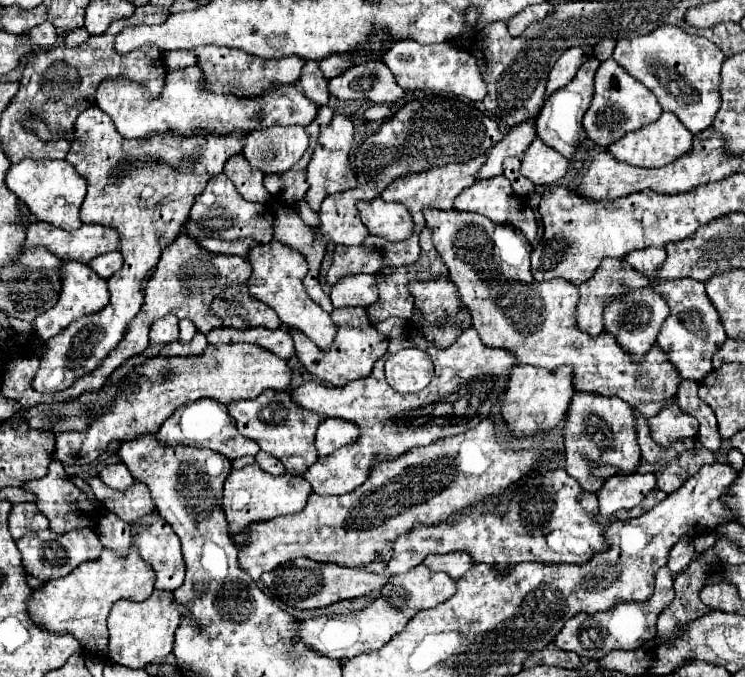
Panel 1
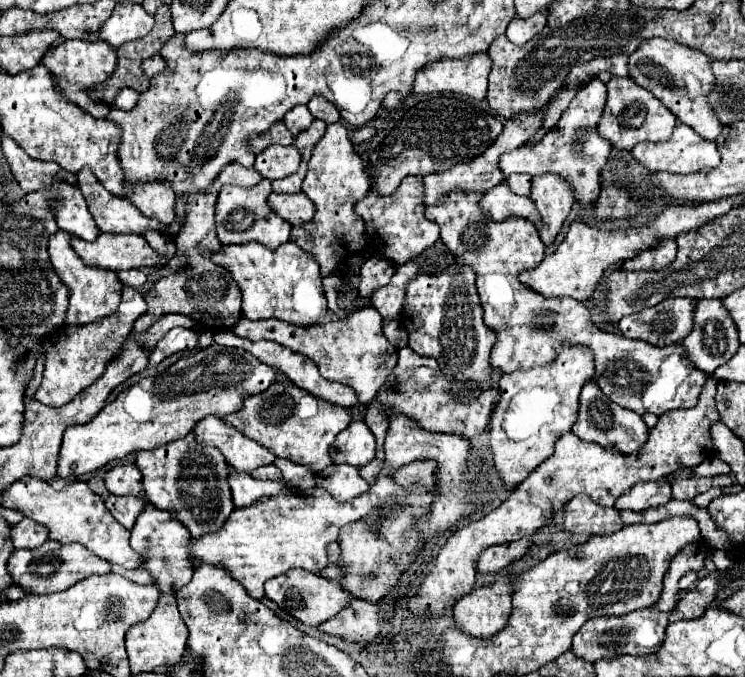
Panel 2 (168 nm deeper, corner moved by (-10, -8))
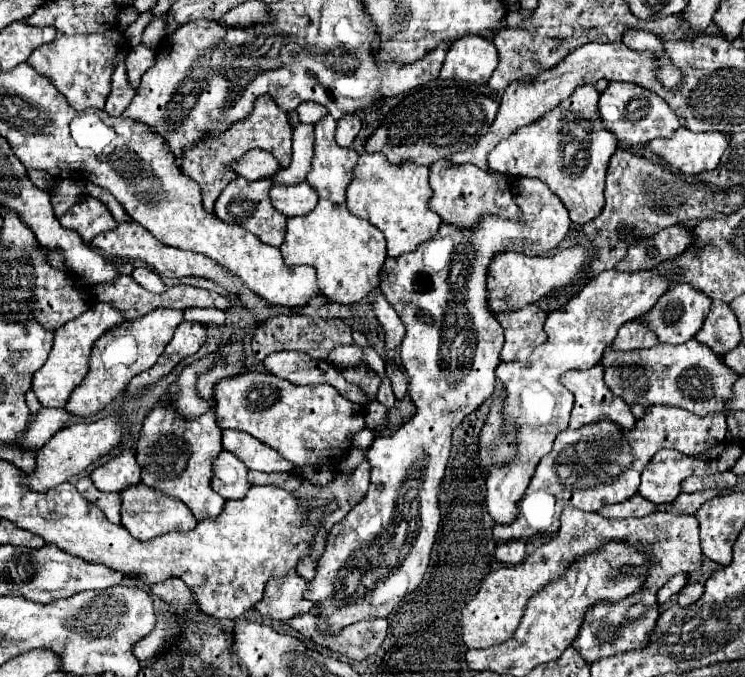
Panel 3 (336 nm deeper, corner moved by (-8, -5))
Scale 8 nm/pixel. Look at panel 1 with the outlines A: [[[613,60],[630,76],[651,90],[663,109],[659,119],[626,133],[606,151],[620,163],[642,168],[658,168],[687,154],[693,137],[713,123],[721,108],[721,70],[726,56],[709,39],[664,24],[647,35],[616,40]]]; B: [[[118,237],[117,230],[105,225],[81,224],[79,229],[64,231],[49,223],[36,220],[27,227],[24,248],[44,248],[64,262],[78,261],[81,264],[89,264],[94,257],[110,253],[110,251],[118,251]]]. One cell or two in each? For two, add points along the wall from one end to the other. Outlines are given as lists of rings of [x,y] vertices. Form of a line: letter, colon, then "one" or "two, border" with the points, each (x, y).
A: two, border (664, 112), (672, 112), (693, 136)
B: one

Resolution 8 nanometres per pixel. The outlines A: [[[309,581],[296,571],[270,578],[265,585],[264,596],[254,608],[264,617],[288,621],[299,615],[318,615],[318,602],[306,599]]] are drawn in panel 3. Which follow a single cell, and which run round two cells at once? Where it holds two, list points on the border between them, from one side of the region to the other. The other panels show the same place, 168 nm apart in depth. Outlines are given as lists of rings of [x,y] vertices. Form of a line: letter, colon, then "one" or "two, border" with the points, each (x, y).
A: one

